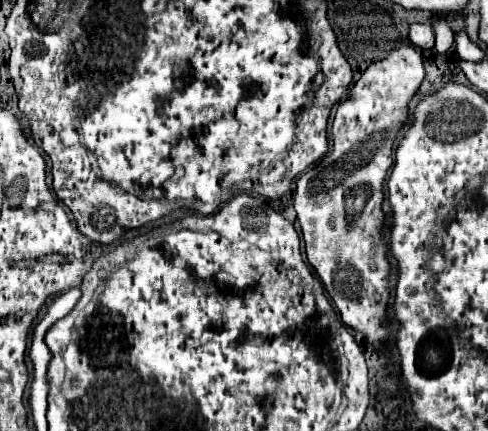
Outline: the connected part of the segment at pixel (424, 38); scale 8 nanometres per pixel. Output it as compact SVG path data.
M421 23L411 25L409 39L411 39L411 43L413 43L415 47L419 47L419 49L433 49L433 41L435 41L435 37L433 37L433 27L427 25L427 23L425 23L425 25L421 25Z

